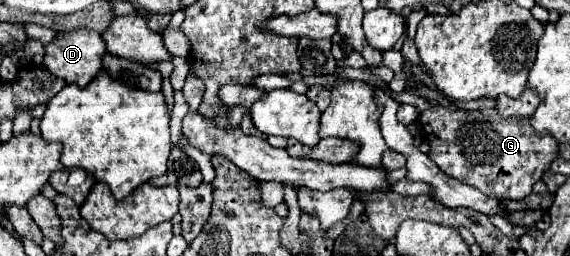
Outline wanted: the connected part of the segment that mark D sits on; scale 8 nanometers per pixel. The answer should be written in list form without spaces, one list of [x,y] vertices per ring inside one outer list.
[[[73,29],[67,33],[57,33],[55,39],[45,45],[43,65],[49,73],[63,79],[65,83],[75,83],[75,85],[85,87],[101,71],[103,55],[105,55],[105,43],[97,31]]]

